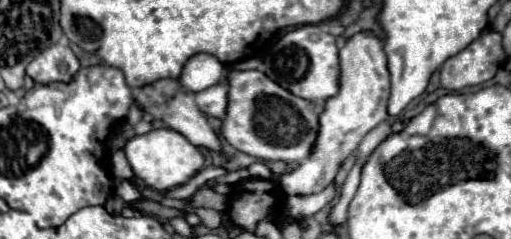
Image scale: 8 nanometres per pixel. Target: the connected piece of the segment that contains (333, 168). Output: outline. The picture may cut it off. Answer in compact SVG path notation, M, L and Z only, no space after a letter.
M356 33L350 39L344 39L340 47L340 91L330 97L324 105L324 111L318 119L320 129L316 143L310 155L290 173L280 177L280 189L284 195L314 195L326 189L342 163L356 151L360 141L368 131L386 121L386 103L390 97L390 77L386 67L386 55L382 49L382 41L372 37L370 33Z

